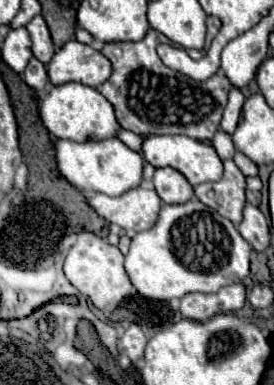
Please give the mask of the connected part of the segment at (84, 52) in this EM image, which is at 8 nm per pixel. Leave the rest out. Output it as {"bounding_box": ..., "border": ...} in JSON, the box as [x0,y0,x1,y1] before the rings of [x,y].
{"bounding_box":[47,39,111,87],"border":[[[71,39],[49,61],[47,75],[53,85],[75,81],[81,85],[99,87],[109,79],[111,63],[103,53],[95,51],[91,45],[83,45]]]}

